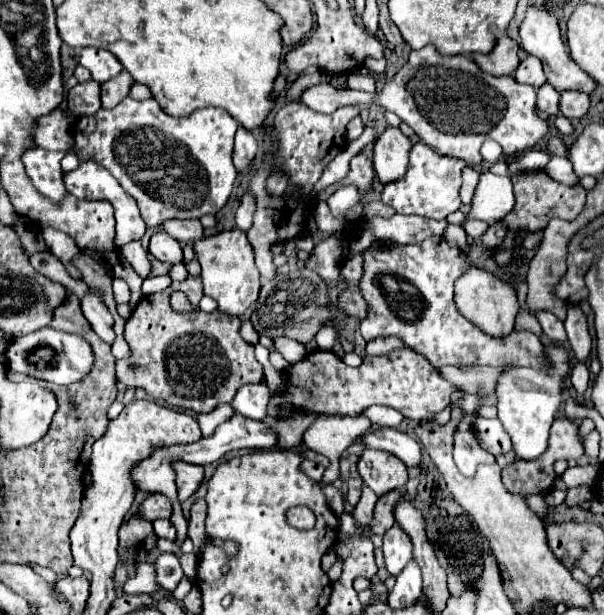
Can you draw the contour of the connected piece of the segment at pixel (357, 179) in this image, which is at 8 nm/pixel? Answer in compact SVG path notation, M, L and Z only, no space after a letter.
M356 155L350 162L350 170L346 178L342 181L343 185L358 185L360 193L364 195L366 189L370 187L372 183L372 177L374 177L374 169L372 169L372 161L364 155Z

